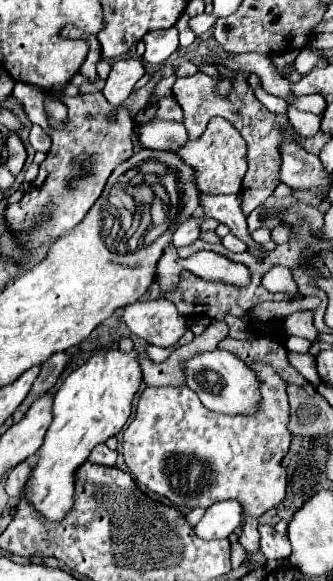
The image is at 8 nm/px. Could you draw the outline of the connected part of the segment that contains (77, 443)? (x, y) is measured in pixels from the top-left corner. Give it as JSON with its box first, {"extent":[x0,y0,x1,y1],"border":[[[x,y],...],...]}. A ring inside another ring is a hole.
{"extent":[22,348,142,520],"border":[[[120,348],[94,352],[80,368],[76,368],[54,396],[54,420],[46,432],[44,444],[38,450],[38,462],[22,490],[40,514],[48,520],[62,520],[72,506],[74,472],[80,462],[86,462],[90,450],[98,442],[106,442],[118,434],[130,418],[134,394],[142,384],[140,354],[136,348],[124,352]]]}

